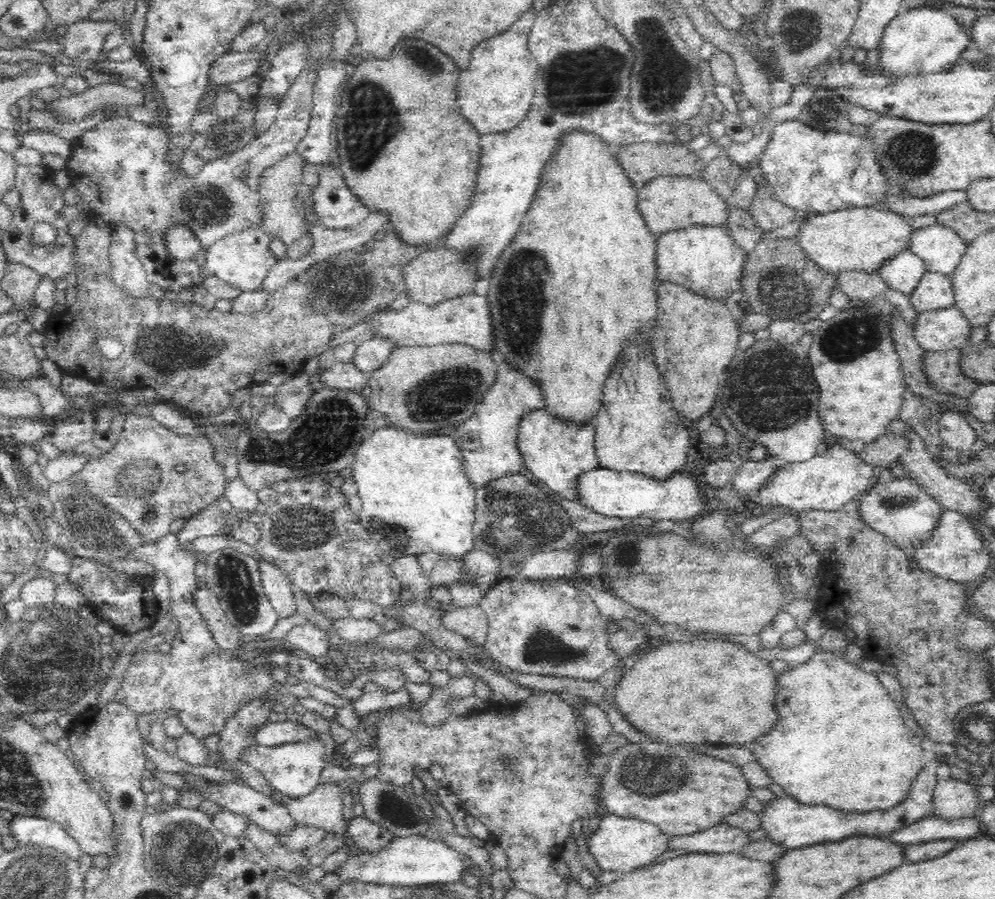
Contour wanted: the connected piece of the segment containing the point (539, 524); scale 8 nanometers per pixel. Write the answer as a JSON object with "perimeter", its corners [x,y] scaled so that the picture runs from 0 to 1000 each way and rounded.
{"perimeter":[[[507,527],[479,543],[478,611],[509,623],[533,623],[533,618],[549,612],[571,611],[589,601],[590,592],[583,591],[571,566],[545,542],[539,541],[533,527]]]}

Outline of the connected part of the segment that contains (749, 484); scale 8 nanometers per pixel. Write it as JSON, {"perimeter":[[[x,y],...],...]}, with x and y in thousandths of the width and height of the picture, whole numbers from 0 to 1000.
{"perimeter":[[[780,512],[750,513],[736,536],[749,553],[754,546],[762,546],[784,521]]]}

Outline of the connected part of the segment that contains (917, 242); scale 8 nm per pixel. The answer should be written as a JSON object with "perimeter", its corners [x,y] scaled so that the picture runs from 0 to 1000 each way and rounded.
{"perimeter":[[[942,247],[917,260],[915,278],[929,287],[934,301],[957,306],[971,285],[973,274],[959,253]]]}

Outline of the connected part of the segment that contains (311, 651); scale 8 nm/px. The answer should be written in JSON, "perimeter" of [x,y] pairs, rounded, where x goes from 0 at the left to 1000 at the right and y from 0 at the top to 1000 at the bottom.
{"perimeter":[[[314,692],[295,696],[285,713],[291,716],[292,723],[313,732],[318,730],[329,732],[334,723],[330,703],[318,697]]]}

